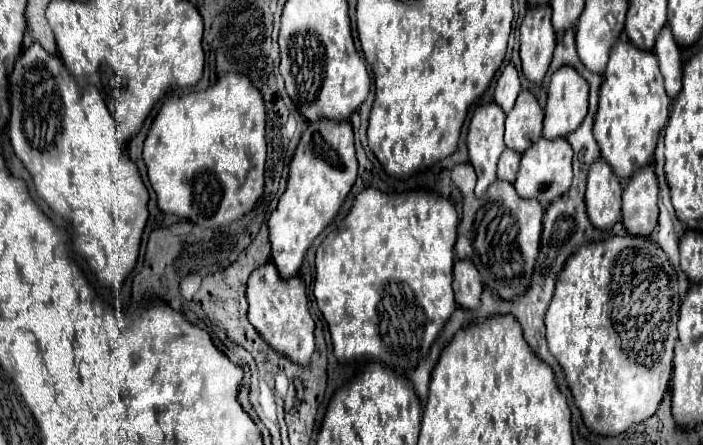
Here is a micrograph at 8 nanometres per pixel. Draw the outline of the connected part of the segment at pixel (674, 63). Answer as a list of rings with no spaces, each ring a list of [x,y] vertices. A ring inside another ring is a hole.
[[[664,26],[658,40],[654,54],[660,62],[660,70],[664,74],[664,88],[670,98],[676,98],[680,92],[680,78],[682,78],[682,60],[680,60],[680,48],[672,38],[670,26]]]

